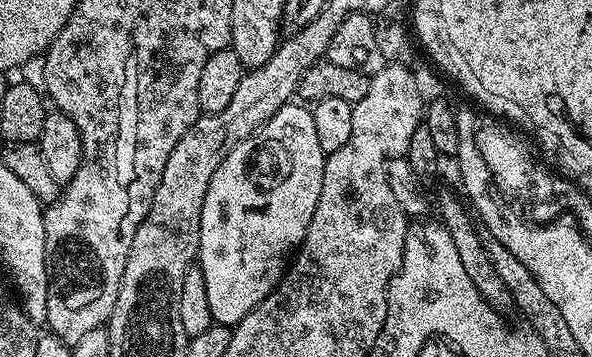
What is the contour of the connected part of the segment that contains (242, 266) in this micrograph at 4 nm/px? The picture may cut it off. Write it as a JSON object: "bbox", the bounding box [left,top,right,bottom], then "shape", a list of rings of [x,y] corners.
{"bbox":[196,101,327,329],"shape":[[[291,101],[220,161],[220,169],[212,173],[212,185],[208,185],[208,197],[204,197],[204,209],[200,213],[200,245],[196,260],[202,270],[204,287],[208,289],[208,309],[214,322],[231,329],[237,327],[282,280],[292,256],[308,233],[308,225],[312,225],[312,213],[316,213],[316,201],[320,201],[320,185],[324,185],[326,157],[327,152],[320,149],[316,137],[316,121],[312,121],[311,108]]]}

